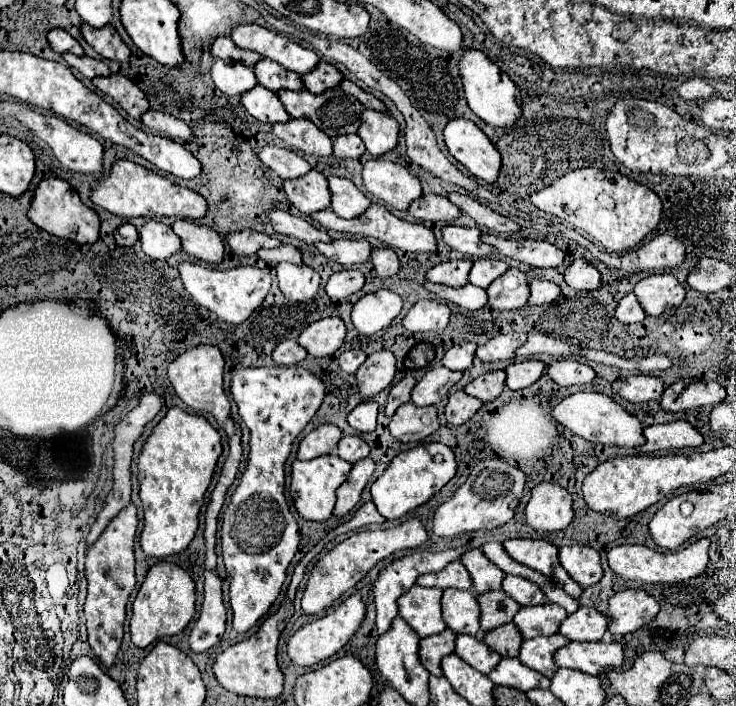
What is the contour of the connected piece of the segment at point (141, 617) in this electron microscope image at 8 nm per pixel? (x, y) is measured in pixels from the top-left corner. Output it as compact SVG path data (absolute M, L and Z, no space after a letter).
M155 563L147 575L145 581L133 601L133 615L129 621L129 631L131 631L131 641L145 649L153 641L167 637L167 635L177 635L181 633L187 623L195 615L195 583L193 579L175 563Z

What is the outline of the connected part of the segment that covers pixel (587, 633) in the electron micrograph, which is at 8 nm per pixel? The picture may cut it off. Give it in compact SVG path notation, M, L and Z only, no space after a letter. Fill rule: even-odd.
M579 607L559 627L559 633L571 641L599 641L605 631L607 617L589 607Z

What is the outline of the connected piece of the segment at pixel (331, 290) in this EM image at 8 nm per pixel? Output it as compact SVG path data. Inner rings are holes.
M343 269L329 277L325 291L333 301L339 301L357 293L363 287L363 283L365 283L365 277L359 269Z

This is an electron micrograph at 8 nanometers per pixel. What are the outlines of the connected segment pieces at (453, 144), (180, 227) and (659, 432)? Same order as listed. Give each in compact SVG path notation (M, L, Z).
M453 119L443 129L449 153L477 179L495 183L501 169L501 155L489 137L469 119Z
M179 219L173 223L173 231L181 239L183 249L195 259L205 263L223 261L223 239L211 227Z
M671 421L665 425L651 425L643 429L647 443L641 447L641 453L655 453L663 449L683 449L699 447L703 437L687 421Z

